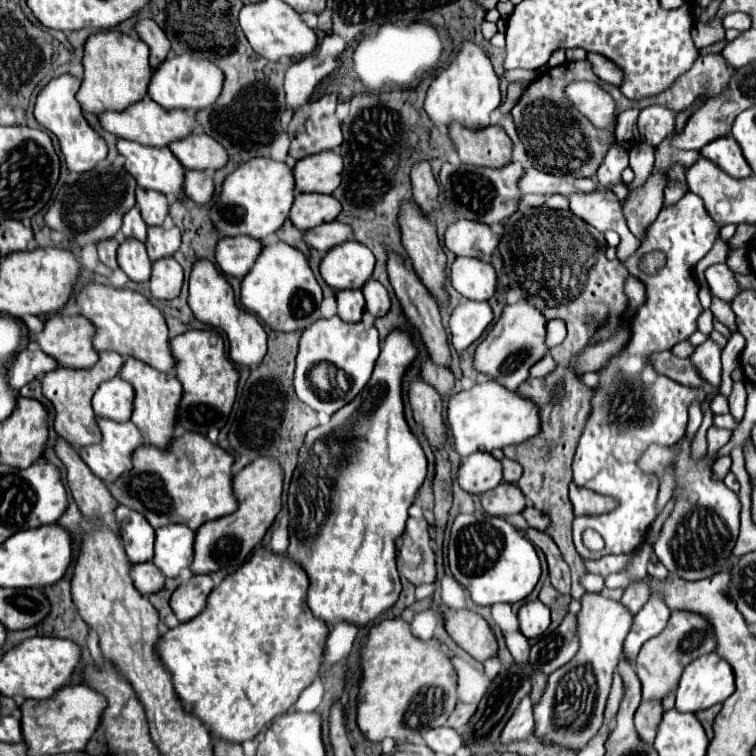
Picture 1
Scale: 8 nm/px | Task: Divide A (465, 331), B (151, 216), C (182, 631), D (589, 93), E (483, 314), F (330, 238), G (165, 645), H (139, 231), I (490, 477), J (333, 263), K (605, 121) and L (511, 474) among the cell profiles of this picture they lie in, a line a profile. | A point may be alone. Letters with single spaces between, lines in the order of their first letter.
A E
B
C G
D K
F
H
I
J
L

